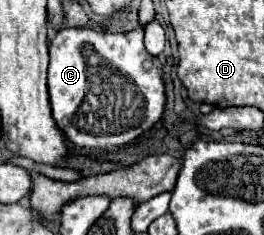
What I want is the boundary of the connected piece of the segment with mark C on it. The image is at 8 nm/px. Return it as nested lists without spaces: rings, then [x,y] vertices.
[[[64,28],[50,42],[48,92],[54,122],[66,140],[82,150],[124,146],[164,116],[166,90],[162,64],[144,48],[144,28],[110,34],[90,28]]]

